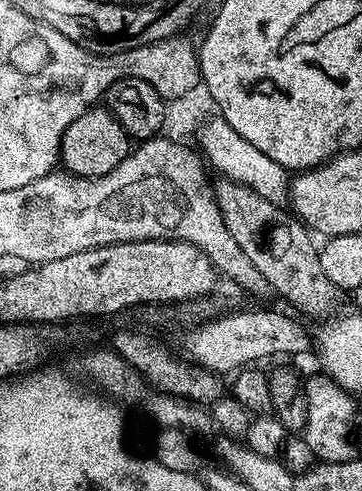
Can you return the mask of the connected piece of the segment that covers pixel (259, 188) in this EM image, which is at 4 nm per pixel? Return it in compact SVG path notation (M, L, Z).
M222 116L206 119L198 129L198 140L200 146L198 149L201 151L202 157L209 163L212 171L214 171L213 169L218 171L218 175L231 178L237 184L251 188L258 195L265 197L266 200L278 204L288 197L289 171L281 164L277 164L277 160L265 156L265 152L261 152L255 145L249 144L249 140L245 140L245 136L233 132L233 128L229 128L229 124Z

